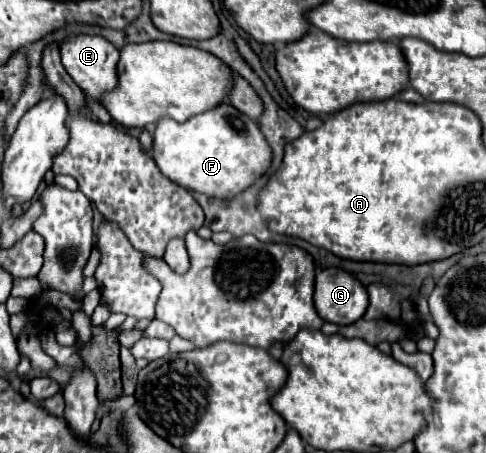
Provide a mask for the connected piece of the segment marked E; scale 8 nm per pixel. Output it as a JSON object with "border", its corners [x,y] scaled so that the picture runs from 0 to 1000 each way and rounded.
{"border":[[[148,75],[123,97],[123,124],[136,159],[148,168],[148,177],[181,203],[189,216],[202,221],[202,208],[214,199],[230,199],[239,190],[239,137],[243,137],[243,106],[230,102],[214,79],[206,75]]]}

